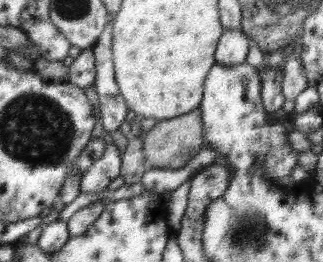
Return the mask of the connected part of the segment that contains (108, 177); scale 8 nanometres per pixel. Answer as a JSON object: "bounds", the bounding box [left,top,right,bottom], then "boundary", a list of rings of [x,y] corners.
{"bounds":[81,145,122,194],"boundary":[[[105,145],[105,153],[101,159],[81,175],[81,192],[99,194],[106,191],[114,178],[119,177],[122,165],[122,154],[117,145]]]}

